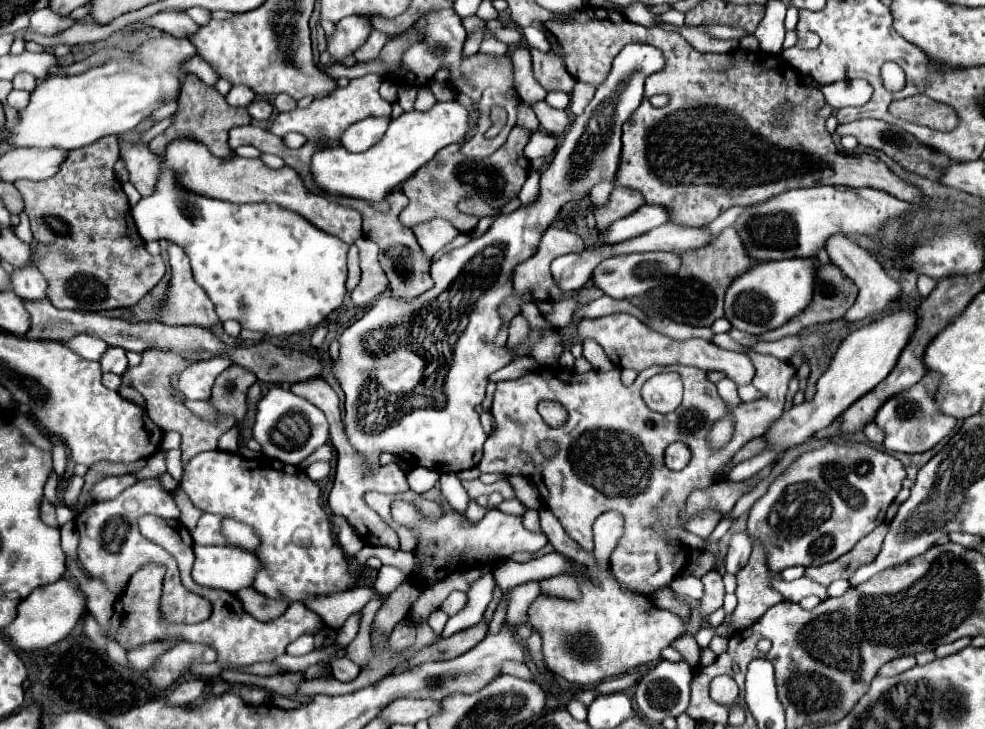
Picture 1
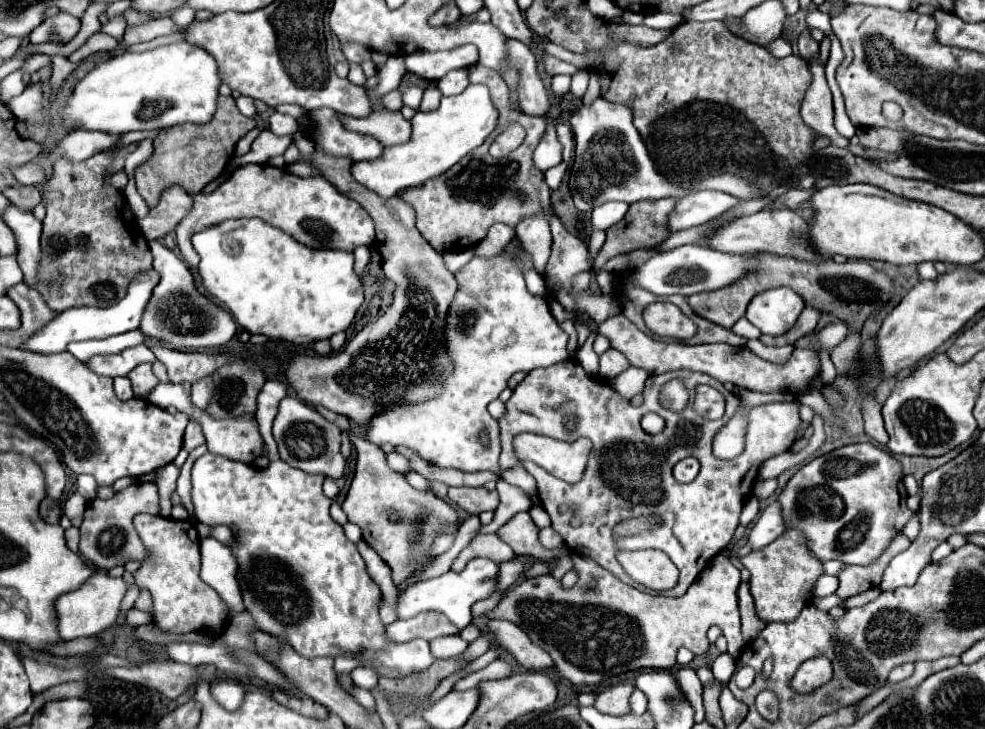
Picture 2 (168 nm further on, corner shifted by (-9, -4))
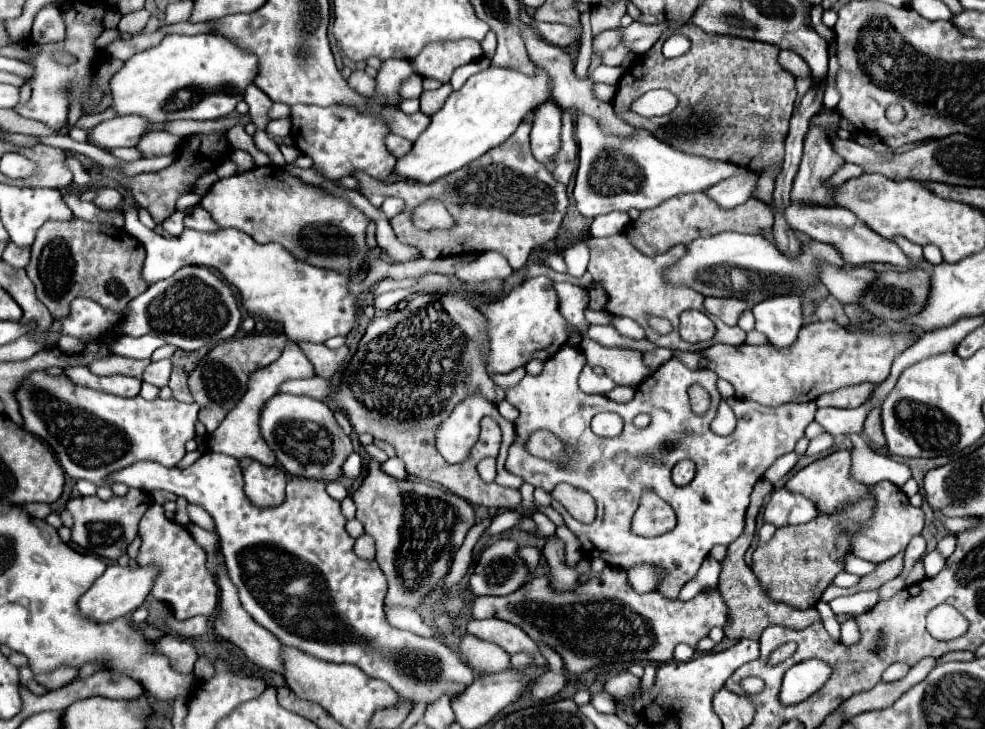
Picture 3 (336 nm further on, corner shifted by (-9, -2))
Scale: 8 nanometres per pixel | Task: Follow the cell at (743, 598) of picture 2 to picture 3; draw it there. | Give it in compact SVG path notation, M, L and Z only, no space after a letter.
M758 480L758 484L754 486L754 492L752 492L752 500L750 500L750 506L746 510L746 526L744 526L744 532L740 534L738 540L734 540L730 546L728 546L728 554L726 554L726 560L722 562L722 572L720 572L720 582L718 582L718 590L722 592L722 598L730 610L730 616L732 616L732 622L730 626L726 626L726 636L728 638L734 638L734 640L742 640L742 638L750 638L750 640L758 640L762 630L770 624L782 624L782 626L788 626L788 628L806 628L808 624L820 620L820 614L816 608L808 608L808 610L794 610L786 604L774 604L768 600L768 596L762 592L758 580L752 576L752 570L750 566L744 562L744 552L748 550L748 546L752 544L754 540L754 534L756 534L756 516L760 512L760 506L764 502L764 496L768 496L772 492L772 484L768 480Z

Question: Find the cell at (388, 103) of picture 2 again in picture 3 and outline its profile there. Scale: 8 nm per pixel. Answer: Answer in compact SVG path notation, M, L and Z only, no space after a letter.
M354 70L352 76L348 78L348 84L352 90L356 90L362 96L368 96L368 98L376 96L376 80L370 78L364 70Z

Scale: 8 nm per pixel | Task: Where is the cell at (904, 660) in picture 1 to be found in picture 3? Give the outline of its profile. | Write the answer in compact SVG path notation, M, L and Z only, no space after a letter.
M896 662L896 664L892 664L892 666L888 666L888 668L886 668L886 672L882 674L882 680L884 680L884 682L896 682L896 680L904 678L904 676L908 674L908 670L910 670L910 666L908 666L908 664Z

